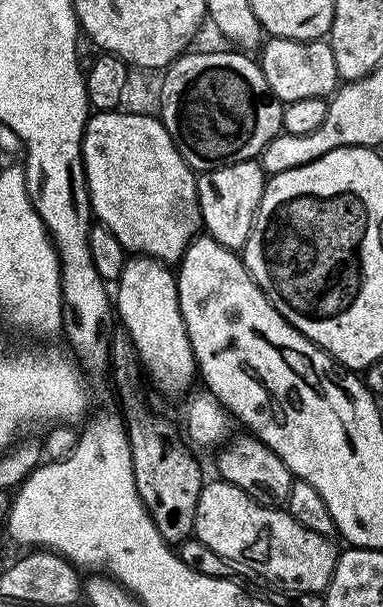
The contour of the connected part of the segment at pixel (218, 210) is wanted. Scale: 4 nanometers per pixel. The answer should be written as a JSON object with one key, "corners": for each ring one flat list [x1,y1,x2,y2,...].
{"corners":[[256,160,221,164,212,172,201,172,196,178,202,228,224,248,243,249,248,241,260,199,264,193,266,173]]}

